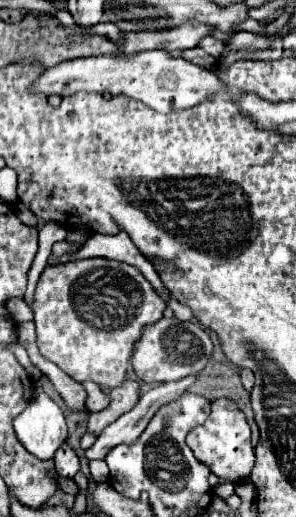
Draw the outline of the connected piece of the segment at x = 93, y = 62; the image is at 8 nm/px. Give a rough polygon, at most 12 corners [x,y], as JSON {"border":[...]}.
{"border":[[165,50],[65,60],[29,92],[125,94],[163,114],[227,86]]}

